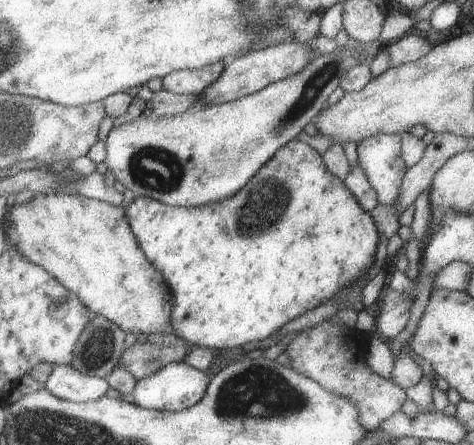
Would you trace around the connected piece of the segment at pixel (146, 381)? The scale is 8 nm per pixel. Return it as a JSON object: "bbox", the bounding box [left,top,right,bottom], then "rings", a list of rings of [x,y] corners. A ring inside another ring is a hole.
{"bbox":[133,361,209,411],"rings":[[[186,361],[173,362],[137,381],[133,390],[134,402],[145,409],[181,411],[194,406],[204,396],[209,382],[206,371]]]}

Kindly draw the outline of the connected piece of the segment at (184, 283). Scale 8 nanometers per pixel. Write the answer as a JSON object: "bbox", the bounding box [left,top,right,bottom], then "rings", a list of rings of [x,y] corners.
{"bbox":[125,139,379,351],"rings":[[[292,139],[236,194],[197,207],[177,207],[135,196],[125,207],[146,258],[164,276],[173,296],[173,332],[190,345],[221,351],[272,337],[289,320],[315,309],[373,266],[379,232],[350,189],[334,176],[322,155]]]}

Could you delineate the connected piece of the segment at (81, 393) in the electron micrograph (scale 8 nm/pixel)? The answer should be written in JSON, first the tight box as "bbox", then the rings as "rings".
{"bbox":[46,365,111,403],"rings":[[[55,365],[46,388],[64,400],[77,403],[95,401],[111,393],[107,379],[82,374],[74,365]]]}

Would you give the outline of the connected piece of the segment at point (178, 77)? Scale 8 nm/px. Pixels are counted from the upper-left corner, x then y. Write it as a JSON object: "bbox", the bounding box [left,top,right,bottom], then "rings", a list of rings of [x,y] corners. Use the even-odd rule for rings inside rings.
{"bbox":[163,63,225,95],"rings":[[[212,63],[201,69],[172,71],[163,78],[163,89],[179,95],[199,95],[222,74],[225,63]]]}

